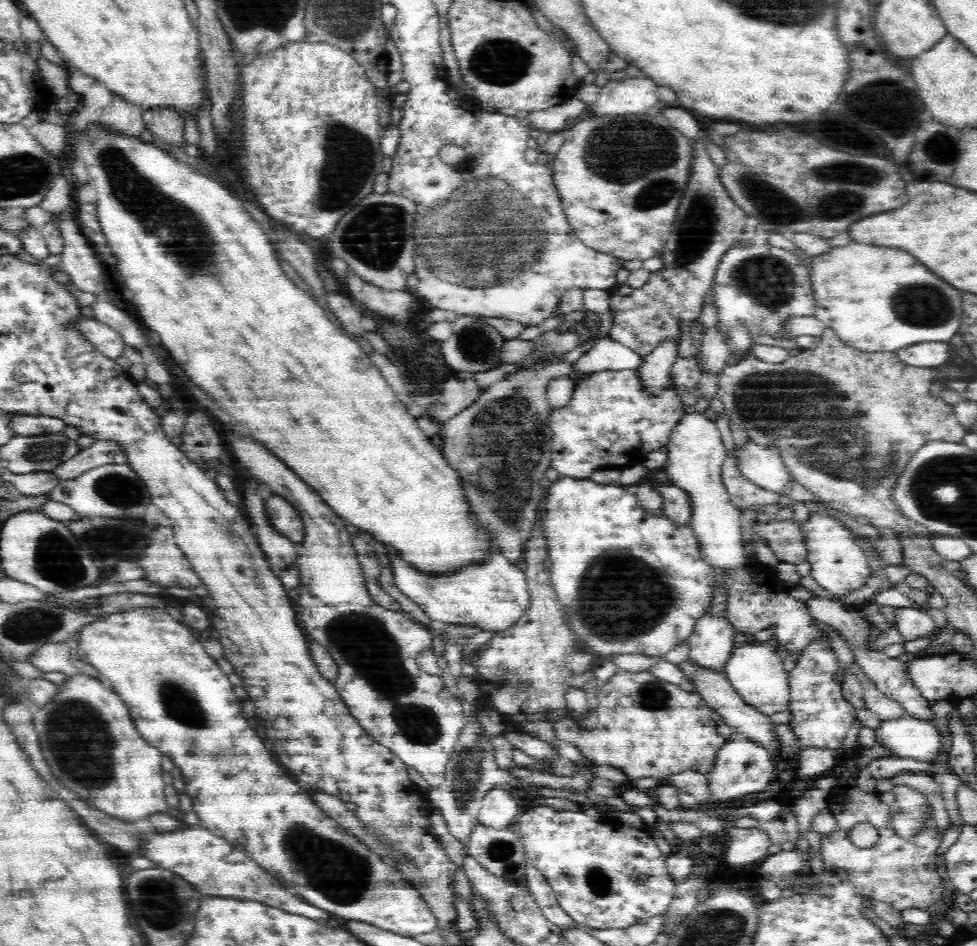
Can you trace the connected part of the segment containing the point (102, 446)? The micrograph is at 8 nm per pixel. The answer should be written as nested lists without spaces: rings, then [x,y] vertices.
[[[97,440],[59,468],[52,470],[52,473],[61,479],[70,480],[88,470],[108,464],[129,465],[120,446],[114,442]]]

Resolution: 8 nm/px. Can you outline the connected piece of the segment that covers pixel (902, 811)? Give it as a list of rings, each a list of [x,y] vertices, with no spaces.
[[[894,785],[891,792],[896,797],[893,804],[899,806],[893,818],[893,830],[901,838],[912,838],[920,826],[924,826],[926,818],[933,818],[930,801],[924,797],[924,793],[906,785]]]

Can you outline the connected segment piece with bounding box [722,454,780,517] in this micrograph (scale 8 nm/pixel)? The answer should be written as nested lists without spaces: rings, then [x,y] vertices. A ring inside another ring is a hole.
[[[731,454],[724,462],[722,477],[730,502],[741,512],[755,510],[763,517],[766,506],[777,504],[780,494],[766,491],[754,483],[748,482],[737,469],[736,459]]]

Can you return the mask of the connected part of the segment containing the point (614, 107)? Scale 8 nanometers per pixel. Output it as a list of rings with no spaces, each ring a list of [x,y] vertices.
[[[628,78],[624,82],[608,82],[590,110],[594,116],[640,114],[656,104],[658,86],[648,78]]]

